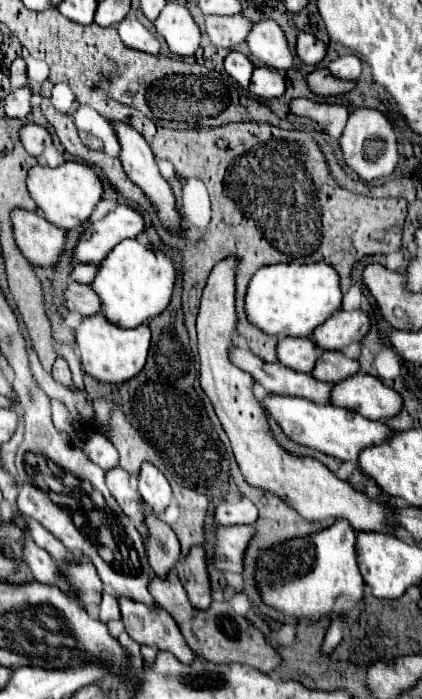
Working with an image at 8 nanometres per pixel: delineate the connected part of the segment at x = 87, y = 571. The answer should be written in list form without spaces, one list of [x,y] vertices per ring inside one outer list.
[[[78,555],[78,561],[66,569],[66,575],[70,575],[70,581],[80,593],[80,605],[96,607],[102,595],[102,581],[98,579],[98,573],[90,565],[90,561]]]

